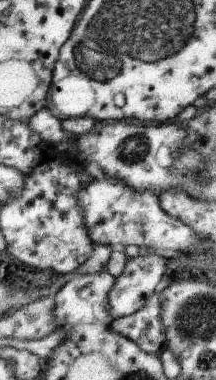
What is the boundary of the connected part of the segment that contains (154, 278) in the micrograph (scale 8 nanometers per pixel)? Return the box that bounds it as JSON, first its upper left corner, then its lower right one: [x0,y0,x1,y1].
[108,250,167,318]

